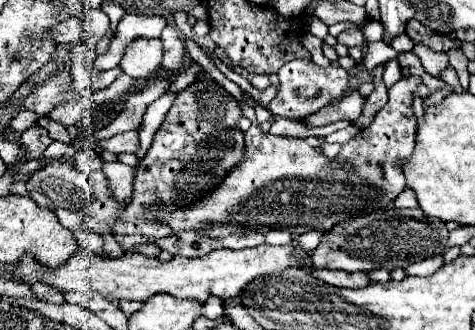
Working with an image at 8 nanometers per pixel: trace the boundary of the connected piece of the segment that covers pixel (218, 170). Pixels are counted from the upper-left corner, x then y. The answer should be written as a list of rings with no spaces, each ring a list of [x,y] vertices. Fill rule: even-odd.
[[[198,78],[176,94],[170,112],[138,166],[134,194],[124,210],[124,220],[116,224],[116,232],[120,232],[116,240],[124,250],[130,250],[134,244],[148,244],[156,238],[170,236],[172,228],[154,216],[196,204],[218,188],[228,172],[244,160],[244,132],[238,128],[242,116],[240,104],[216,80]],[[154,208],[158,208],[158,214],[152,214]]]

